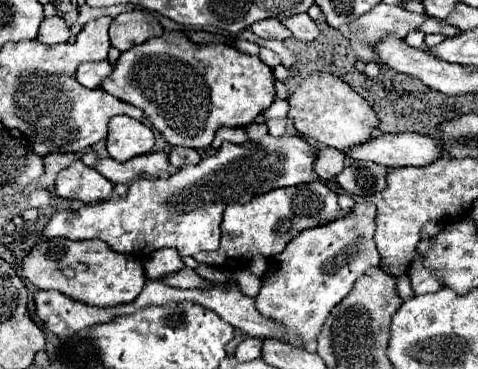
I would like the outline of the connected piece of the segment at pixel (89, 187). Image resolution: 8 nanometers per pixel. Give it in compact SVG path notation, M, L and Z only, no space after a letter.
M74 161L68 169L58 173L54 195L64 199L78 199L82 203L96 203L110 199L110 181L82 161Z

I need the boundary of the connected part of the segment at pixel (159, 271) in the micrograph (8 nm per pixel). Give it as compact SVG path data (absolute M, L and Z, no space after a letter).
M160 249L150 255L150 259L144 263L144 271L150 279L160 279L168 273L180 271L184 267L180 255L176 249Z

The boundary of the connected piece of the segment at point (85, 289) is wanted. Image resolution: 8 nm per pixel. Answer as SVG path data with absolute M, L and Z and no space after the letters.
M46 239L22 259L20 275L38 289L56 289L70 299L92 307L116 307L130 303L142 291L142 263L128 255L112 251L104 241Z

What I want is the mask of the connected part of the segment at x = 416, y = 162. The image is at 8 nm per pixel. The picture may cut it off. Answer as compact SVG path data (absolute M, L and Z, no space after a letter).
M386 133L350 149L356 161L374 161L384 167L426 167L440 159L442 145L436 137L420 133Z

